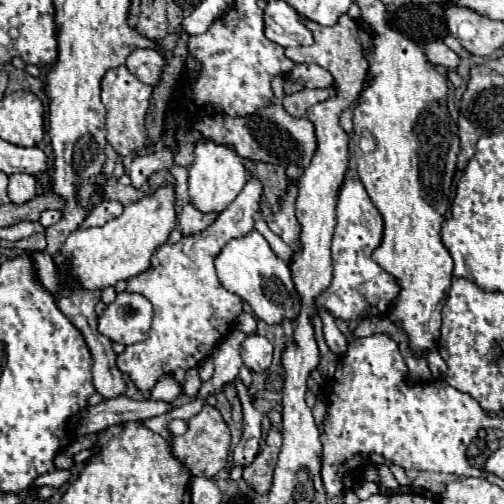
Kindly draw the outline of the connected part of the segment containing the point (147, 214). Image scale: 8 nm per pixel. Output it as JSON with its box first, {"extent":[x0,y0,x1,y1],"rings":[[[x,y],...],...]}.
{"extent":[62,185,176,289],"rings":[[[162,185],[148,197],[130,203],[124,213],[110,223],[102,227],[74,231],[62,247],[62,253],[70,259],[74,279],[86,289],[104,289],[116,285],[118,281],[128,281],[130,277],[144,273],[150,267],[152,253],[168,243],[168,237],[176,227],[174,203],[174,185]]]}

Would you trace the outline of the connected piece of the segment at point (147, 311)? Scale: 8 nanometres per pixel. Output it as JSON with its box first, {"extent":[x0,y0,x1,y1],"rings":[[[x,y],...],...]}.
{"extent":[98,291,152,345],"rings":[[[124,291],[116,295],[100,317],[98,331],[116,343],[132,345],[146,339],[152,315],[152,305],[144,295]]]}

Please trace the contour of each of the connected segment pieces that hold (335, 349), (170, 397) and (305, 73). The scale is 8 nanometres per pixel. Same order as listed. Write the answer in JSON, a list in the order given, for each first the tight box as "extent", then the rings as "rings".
[{"extent":[320,309,346,355],"rings":[[[320,309],[320,317],[322,317],[322,323],[324,323],[324,337],[326,337],[326,343],[330,347],[332,353],[336,355],[344,355],[346,353],[346,337],[338,331],[336,323],[334,323],[334,317],[326,311],[326,309]]]},{"extent":[150,375,184,401],"rings":[[[164,375],[158,379],[158,383],[152,389],[152,397],[150,399],[162,399],[162,401],[174,401],[176,397],[180,397],[184,393],[182,383],[178,383],[174,377]]]},{"extent":[286,63,332,89],"rings":[[[306,63],[294,65],[294,69],[286,77],[290,77],[290,81],[300,83],[302,87],[308,87],[308,89],[330,87],[332,83],[332,75],[328,71],[322,71],[322,67],[318,65],[306,65]]]}]

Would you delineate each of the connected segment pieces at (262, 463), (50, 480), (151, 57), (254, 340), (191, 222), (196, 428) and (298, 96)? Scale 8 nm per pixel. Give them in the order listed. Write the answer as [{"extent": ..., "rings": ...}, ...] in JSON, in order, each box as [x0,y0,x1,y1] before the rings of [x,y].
[{"extent":[242,427,282,495],"rings":[[[270,427],[270,431],[264,437],[264,447],[256,455],[254,463],[250,467],[244,467],[242,479],[248,483],[250,489],[254,489],[260,495],[268,495],[272,487],[272,473],[278,461],[278,451],[282,445],[282,433],[278,427]]]},{"extent":[30,471,70,489],"rings":[[[54,471],[54,473],[44,473],[44,475],[40,475],[40,477],[38,477],[38,479],[36,479],[36,481],[30,485],[30,489],[44,487],[44,485],[58,489],[58,487],[62,487],[62,485],[68,481],[68,477],[70,477],[70,473],[68,473],[68,471]]]},{"extent":[126,49,164,85],"rings":[[[134,49],[128,59],[126,59],[126,67],[144,83],[148,85],[158,85],[160,77],[164,73],[164,57],[154,51],[154,49]]]},{"extent":[240,335,272,371],"rings":[[[248,335],[246,341],[240,347],[242,361],[250,371],[266,371],[272,363],[272,345],[266,337],[260,335]]]},{"extent":[178,203,216,235],"rings":[[[186,203],[182,207],[182,213],[178,215],[178,223],[180,223],[180,229],[184,235],[206,229],[210,223],[214,223],[214,219],[216,219],[216,213],[202,213],[192,203]]]},{"extent":[170,405,230,477],"rings":[[[204,405],[198,415],[188,419],[188,431],[184,435],[172,435],[170,439],[170,451],[176,459],[180,459],[192,475],[204,475],[204,477],[214,477],[228,459],[228,449],[230,449],[230,429],[224,423],[222,415],[218,413],[216,407]]]},{"extent":[282,91,310,117],"rings":[[[298,91],[298,93],[292,93],[292,95],[284,97],[282,105],[284,105],[284,109],[286,109],[290,115],[294,115],[294,117],[304,117],[306,111],[308,111],[308,107],[310,107],[308,101],[306,101],[304,91]]]}]

